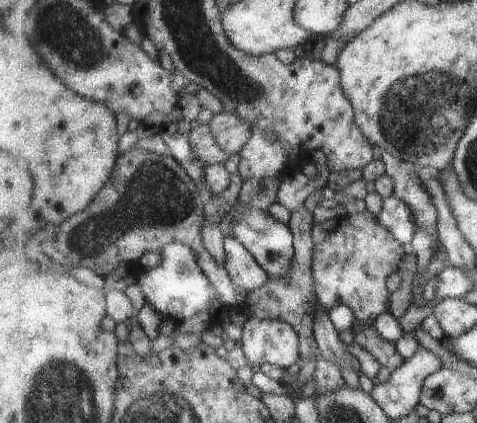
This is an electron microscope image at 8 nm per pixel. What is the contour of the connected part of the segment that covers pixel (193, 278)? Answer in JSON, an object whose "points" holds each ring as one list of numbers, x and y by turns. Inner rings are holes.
{"points":[[172,242,166,244,162,249,162,262,154,269,140,269,138,283,141,285,143,293,153,309,172,319,175,323,183,321,185,318,195,319,196,314,210,313,210,327,220,328,226,318,230,318,230,306,226,306,218,286,214,286,212,278,208,278,206,272,200,268,198,258,190,246,184,242],[212,306,218,306,215,313,211,313]]}

